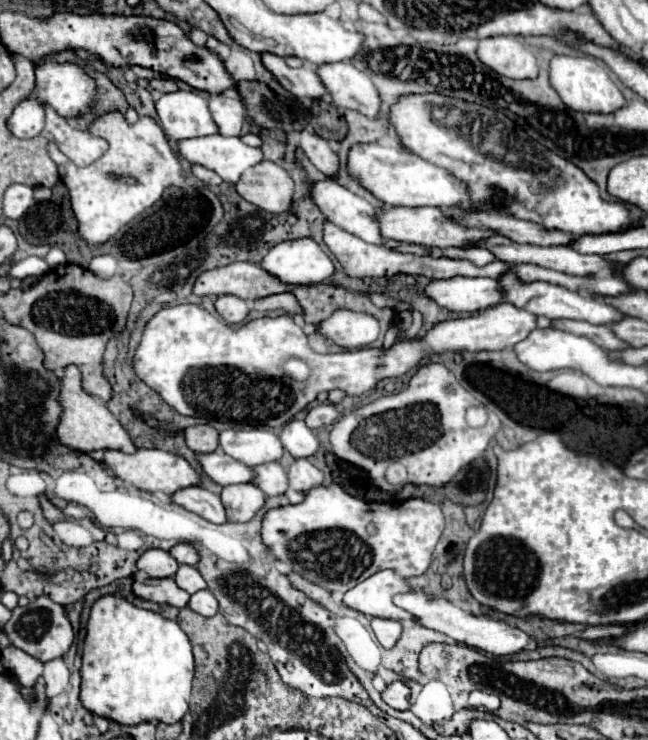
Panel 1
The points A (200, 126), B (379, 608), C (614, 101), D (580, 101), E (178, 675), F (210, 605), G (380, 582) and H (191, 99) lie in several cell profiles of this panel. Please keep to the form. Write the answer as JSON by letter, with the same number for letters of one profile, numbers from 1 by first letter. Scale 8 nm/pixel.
{"A":1,"B":2,"C":3,"D":3,"E":4,"F":5,"G":2,"H":1}

